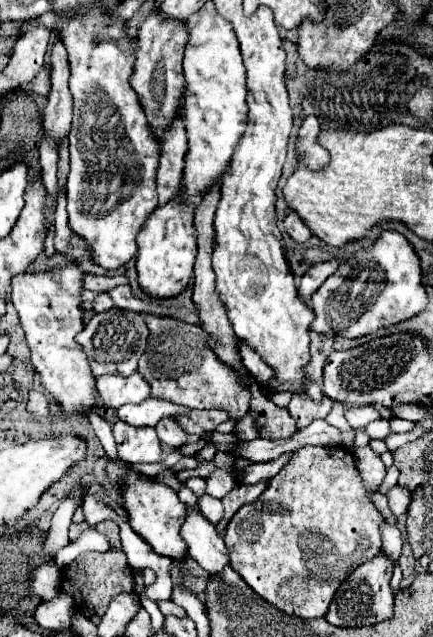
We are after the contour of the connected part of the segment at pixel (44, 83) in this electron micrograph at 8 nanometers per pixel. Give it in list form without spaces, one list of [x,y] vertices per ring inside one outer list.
[[[42,66],[42,70],[32,78],[32,92],[38,96],[48,96],[50,94],[50,68]]]

